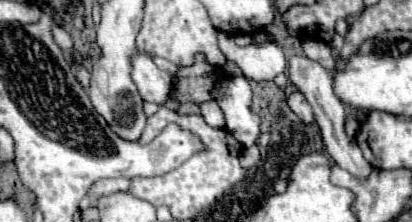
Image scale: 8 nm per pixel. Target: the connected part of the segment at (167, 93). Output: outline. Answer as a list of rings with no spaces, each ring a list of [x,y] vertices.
[[[135,55],[133,57],[133,73],[131,73],[139,95],[143,101],[153,101],[157,105],[165,105],[171,99],[173,81],[167,71],[157,69],[149,55]]]

